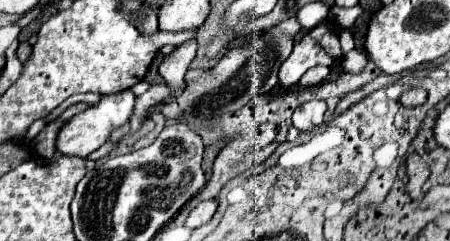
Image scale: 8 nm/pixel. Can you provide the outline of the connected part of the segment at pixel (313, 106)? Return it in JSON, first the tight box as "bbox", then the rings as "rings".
{"bbox":[292,100,326,132],"rings":[[[310,100],[308,104],[302,104],[296,108],[292,122],[294,128],[300,132],[308,132],[324,124],[324,114],[326,114],[326,102],[324,100]]]}

